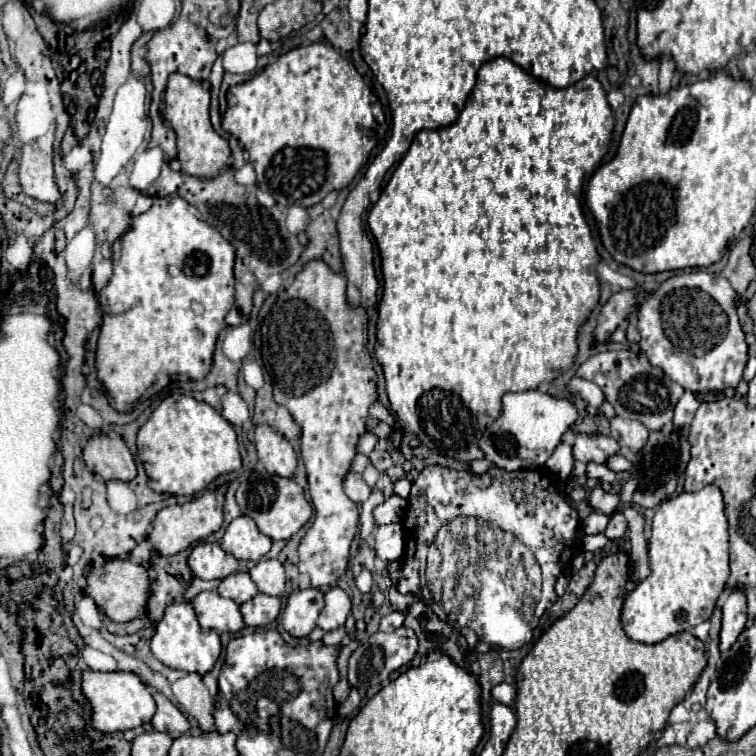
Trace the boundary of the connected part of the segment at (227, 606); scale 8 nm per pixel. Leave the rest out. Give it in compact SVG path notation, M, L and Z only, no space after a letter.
M205 591L205 593L199 593L195 599L193 599L193 609L199 617L199 623L203 629L215 629L217 633L237 633L245 627L243 623L243 615L239 611L239 605L233 601L233 599L223 599L217 591Z

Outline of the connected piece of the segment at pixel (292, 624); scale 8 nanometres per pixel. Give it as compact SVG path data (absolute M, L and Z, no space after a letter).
M321 589L295 591L281 613L281 625L291 637L307 637L317 627L317 617L323 609L325 593Z

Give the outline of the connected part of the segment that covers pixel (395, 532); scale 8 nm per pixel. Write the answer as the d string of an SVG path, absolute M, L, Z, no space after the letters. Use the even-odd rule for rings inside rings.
M391 523L391 525L381 525L375 533L375 553L383 561L393 561L403 555L405 549L405 539L403 539L403 527L401 523Z

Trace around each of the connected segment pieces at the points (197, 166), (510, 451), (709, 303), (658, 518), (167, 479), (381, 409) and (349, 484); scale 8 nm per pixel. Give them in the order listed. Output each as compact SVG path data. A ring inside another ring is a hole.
M171 75L167 89L165 89L165 119L177 133L177 147L179 147L179 163L183 173L199 177L199 179L215 179L221 171L229 167L229 143L215 133L211 119L209 119L209 89L201 81L193 81L187 75Z
M523 391L507 393L503 397L503 415L487 427L479 445L487 459L507 471L523 467L541 467L551 457L555 447L561 443L565 431L579 419L577 407L565 397L553 397L545 391Z
M693 271L687 275L671 277L661 283L647 303L643 303L637 311L637 329L641 333L641 351L647 355L653 367L663 369L677 385L693 393L707 393L707 391L725 391L727 387L737 387L743 369L747 365L747 343L745 333L739 325L737 317L737 301L739 295L731 287L731 283L723 275Z
M707 485L697 493L681 493L665 501L655 517L649 539L649 559L651 575L641 581L633 593L625 599L621 623L625 633L639 643L659 643L669 635L689 631L699 623L707 621L715 609L719 595L725 591L729 579L729 535L727 535L727 517L723 493L715 485Z
M181 393L161 401L149 421L139 429L137 447L151 479L151 489L169 495L193 497L219 475L233 473L241 467L239 443L231 423L205 401Z
M375 401L375 403L369 407L369 417L371 417L371 419L377 419L377 421L395 421L381 401Z
M349 471L345 477L345 493L351 501L355 501L357 505L365 503L371 495L371 487L363 481L363 477L355 471Z

